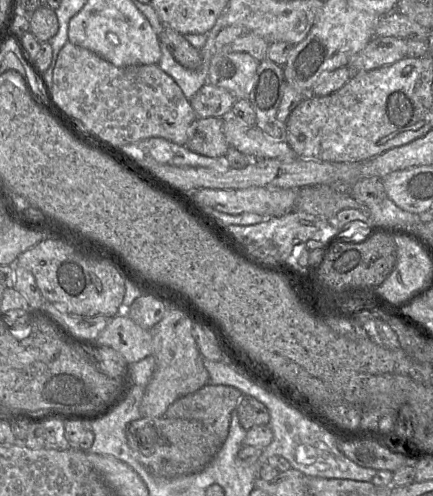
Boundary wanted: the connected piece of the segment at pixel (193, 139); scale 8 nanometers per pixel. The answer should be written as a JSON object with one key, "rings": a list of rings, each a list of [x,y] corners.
{"rings":[[[197,118],[188,128],[185,146],[203,156],[212,158],[225,156],[230,146],[223,133],[223,118]]]}

